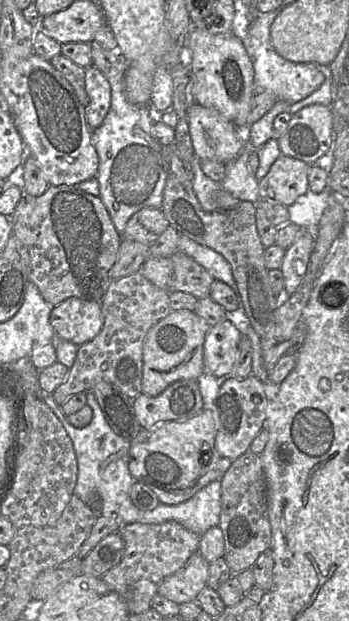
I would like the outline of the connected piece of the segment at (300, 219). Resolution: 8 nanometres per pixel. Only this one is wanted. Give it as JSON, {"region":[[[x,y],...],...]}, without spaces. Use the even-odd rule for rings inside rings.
{"region":[[[328,188],[321,193],[314,193],[309,189],[287,207],[290,222],[300,228],[305,228],[315,238],[321,216],[328,206],[330,195]]]}

